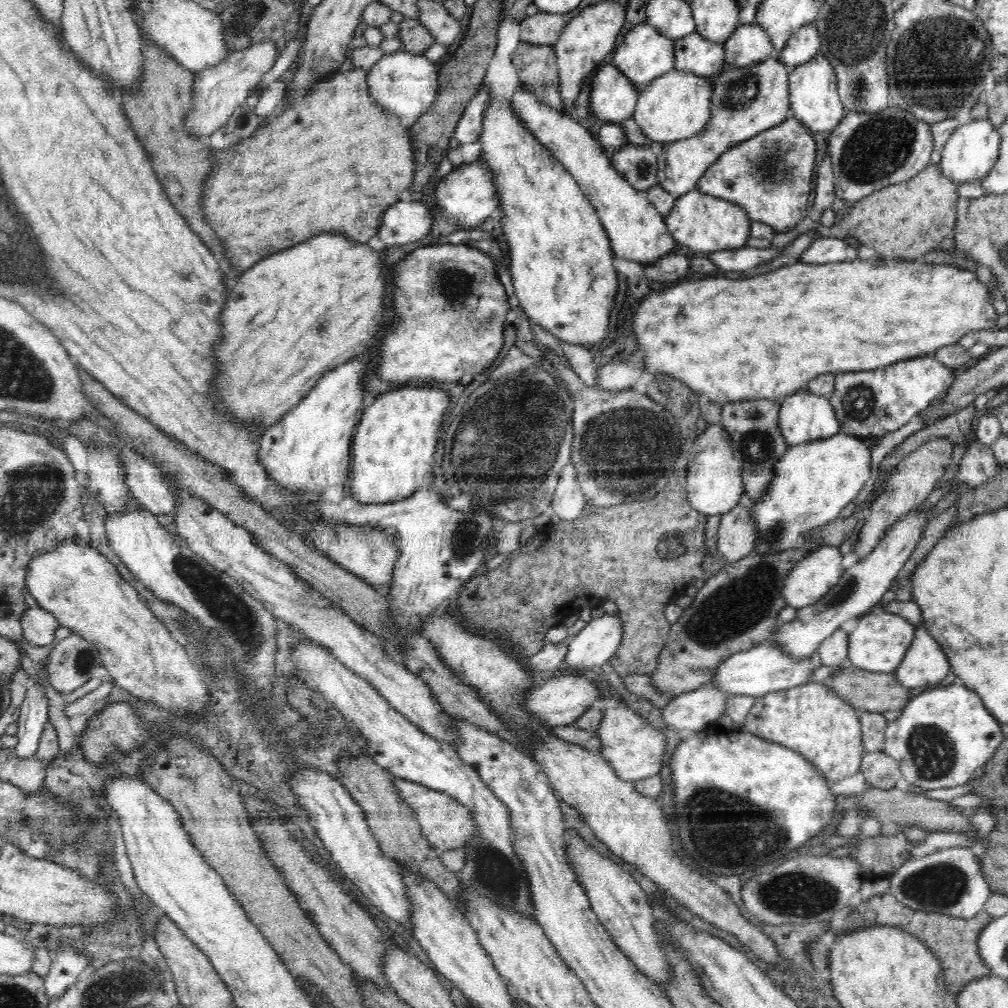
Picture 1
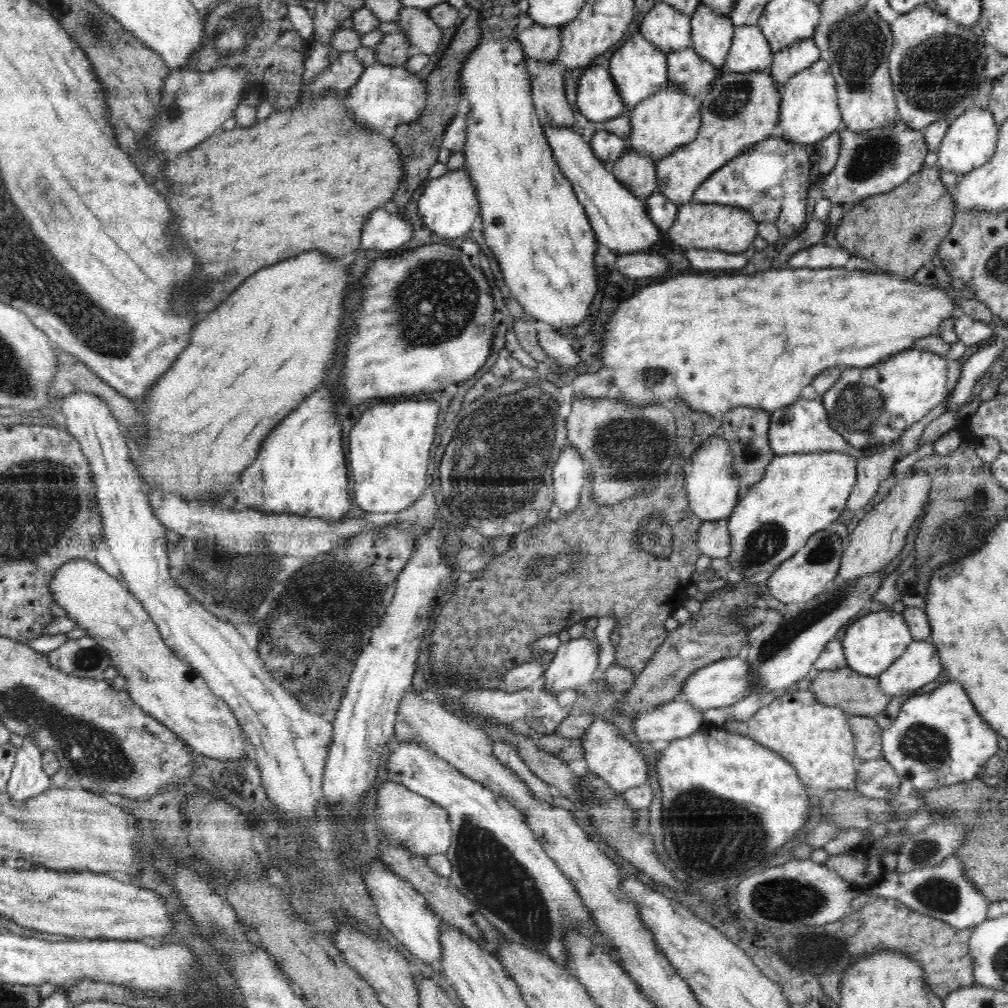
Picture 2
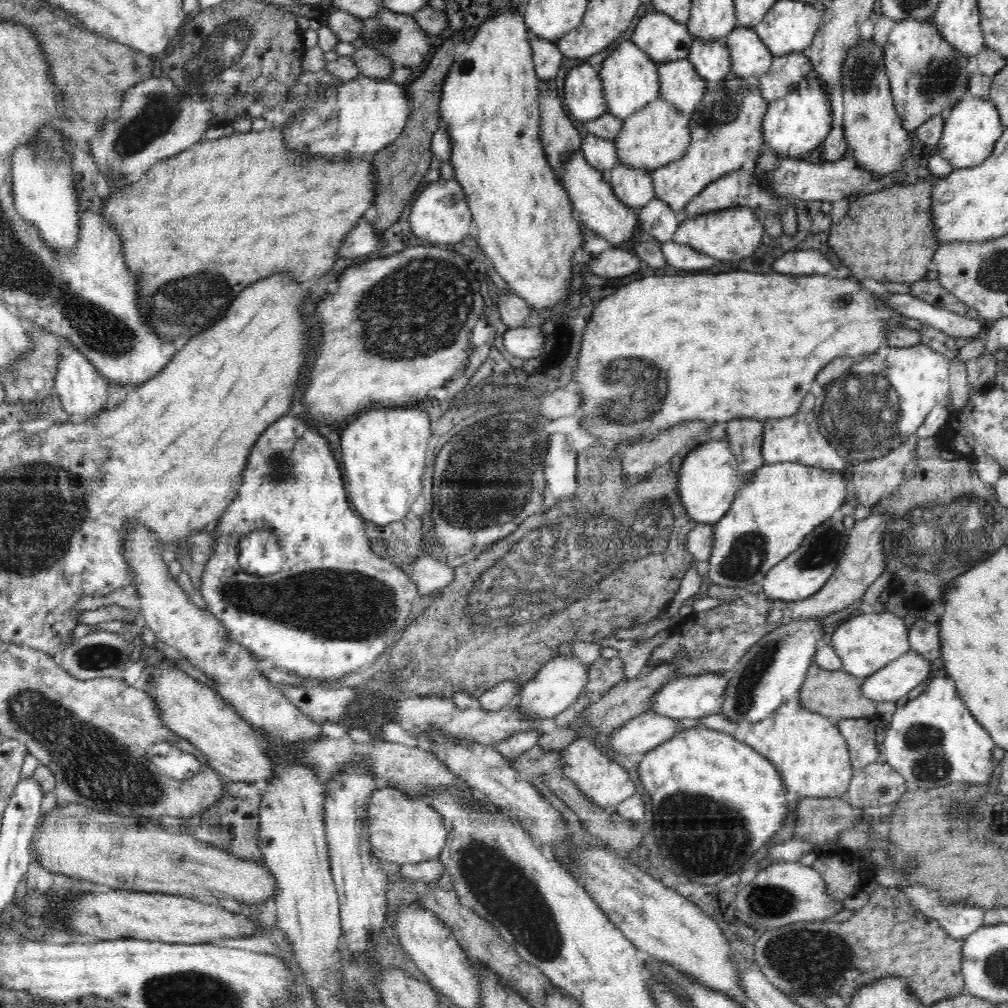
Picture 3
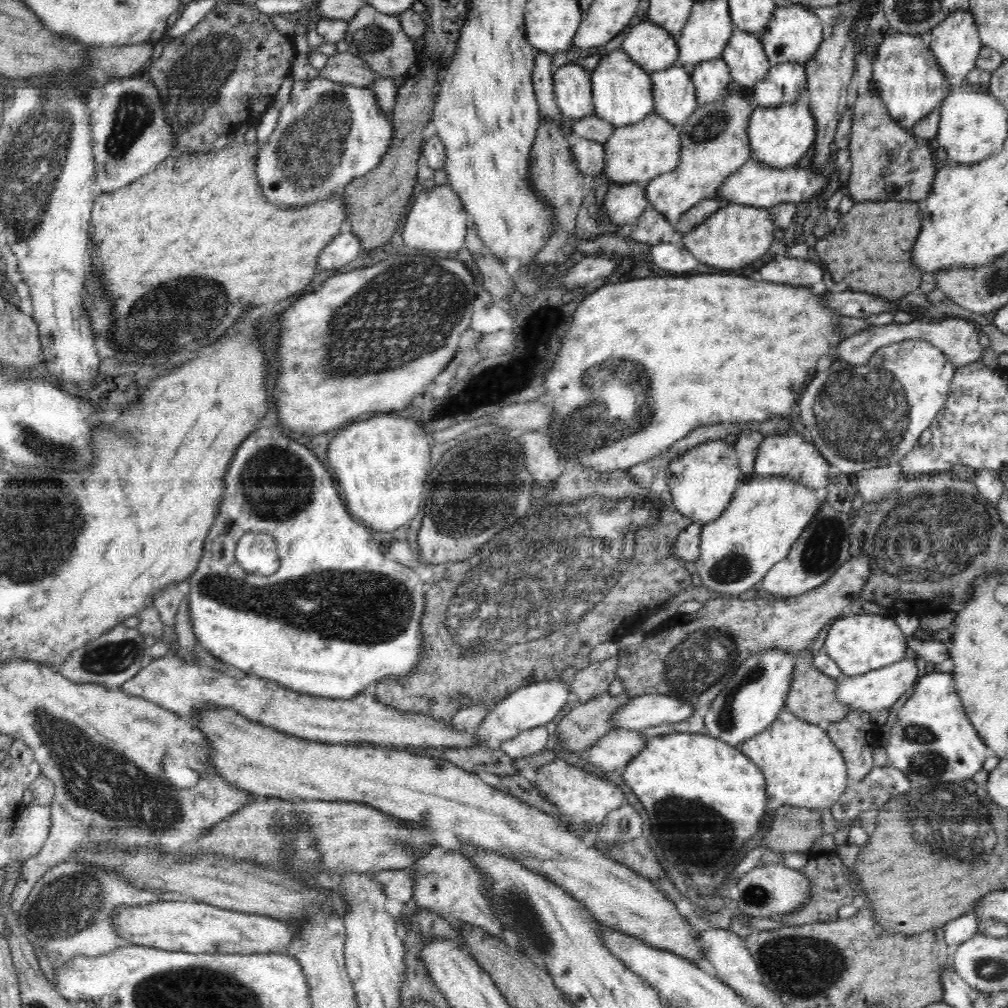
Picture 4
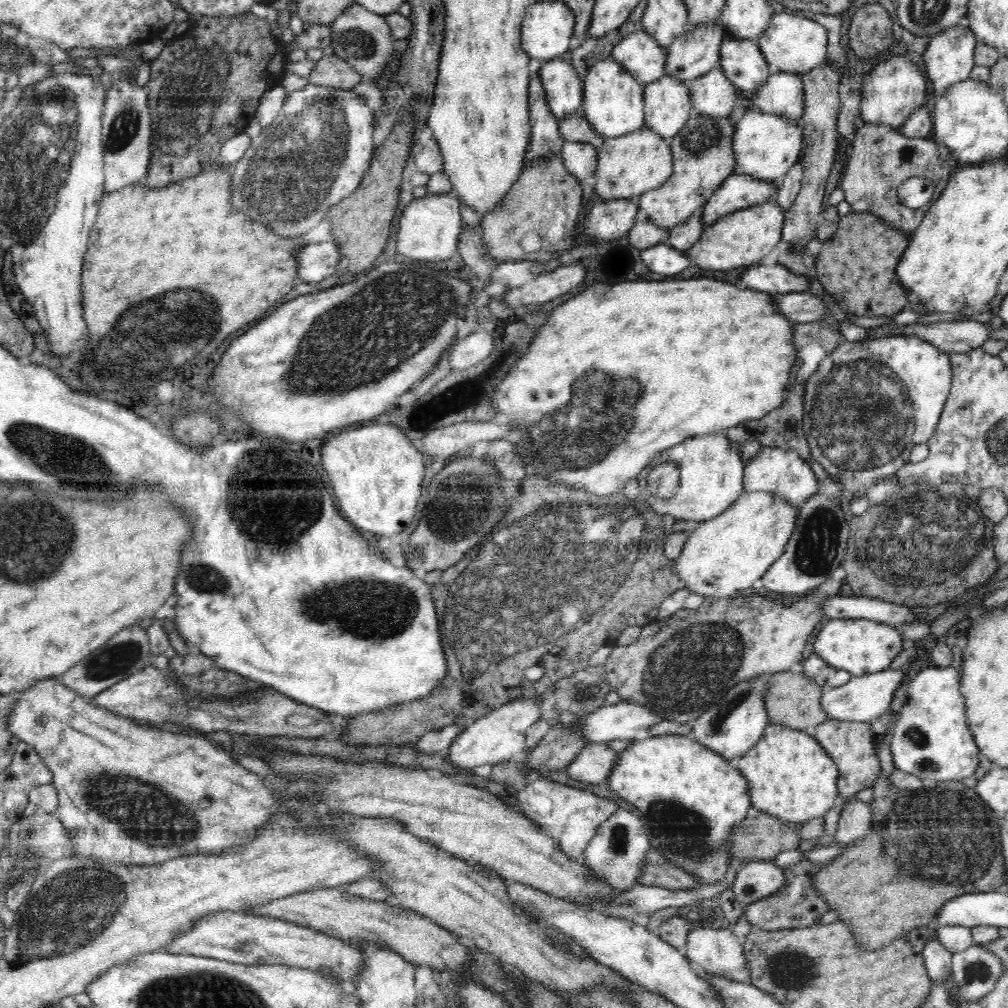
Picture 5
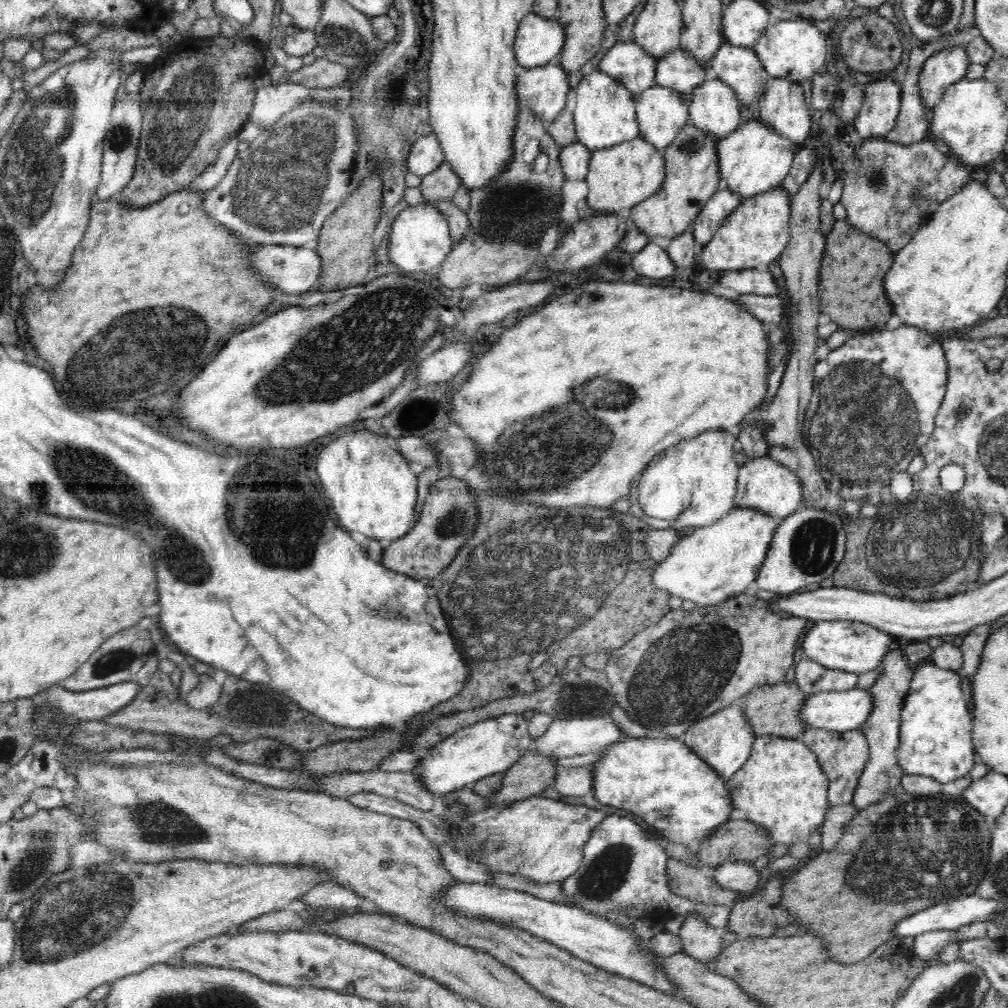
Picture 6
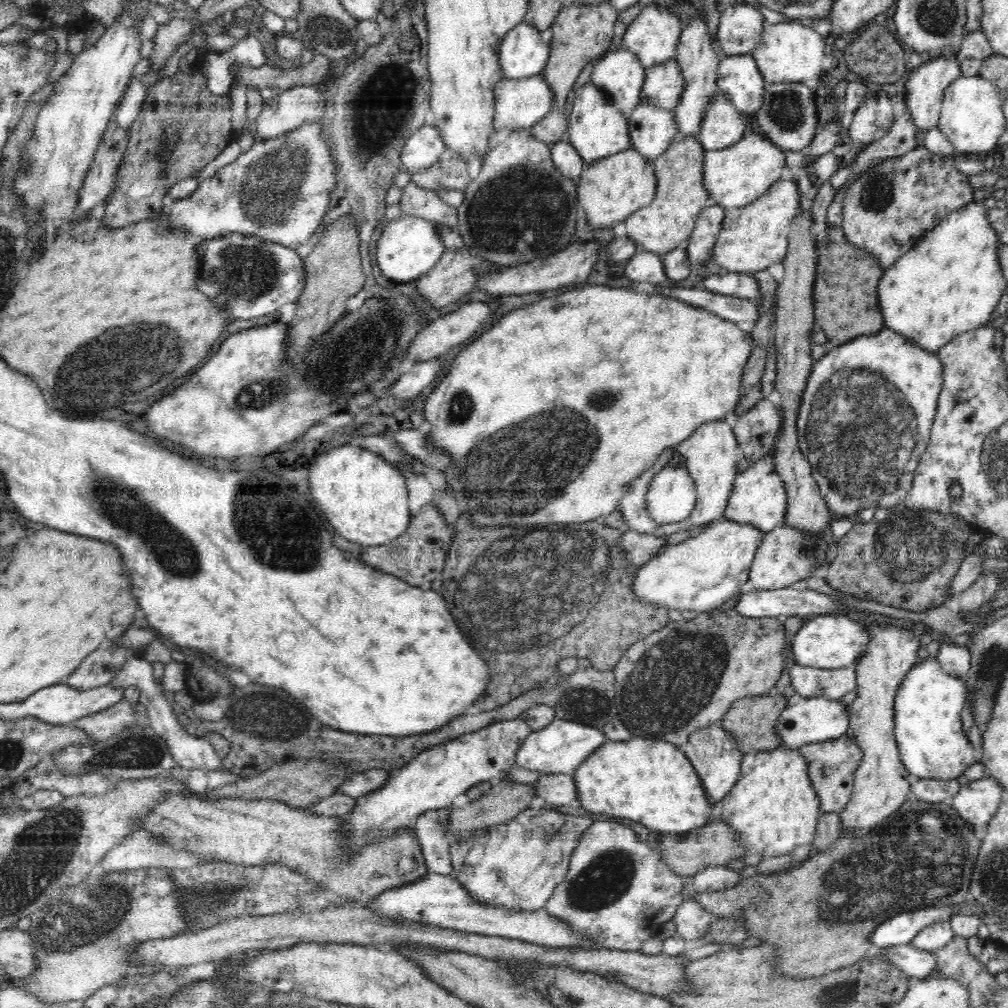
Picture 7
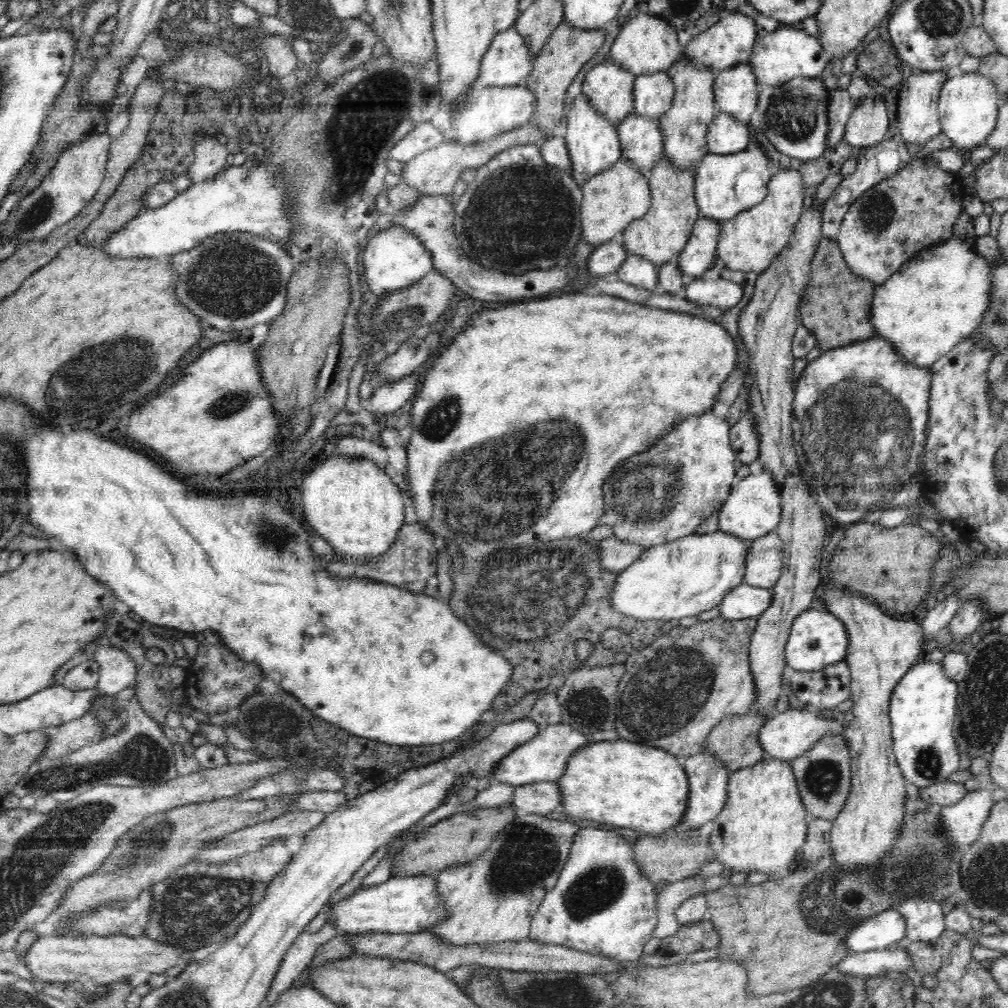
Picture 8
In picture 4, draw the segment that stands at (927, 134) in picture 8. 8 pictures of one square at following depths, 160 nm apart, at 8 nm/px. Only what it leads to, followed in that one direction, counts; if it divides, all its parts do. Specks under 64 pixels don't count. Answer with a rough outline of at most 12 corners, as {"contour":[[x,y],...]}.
{"contour":[[971,12],[948,14],[929,48],[947,78],[974,70],[984,46]]}

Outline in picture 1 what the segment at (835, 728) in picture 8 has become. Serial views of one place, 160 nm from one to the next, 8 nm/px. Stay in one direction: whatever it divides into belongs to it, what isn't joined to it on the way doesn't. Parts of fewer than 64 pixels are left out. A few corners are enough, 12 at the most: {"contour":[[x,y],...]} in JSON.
{"contour":[[921,625],[893,674],[916,689],[948,678],[940,644]]}

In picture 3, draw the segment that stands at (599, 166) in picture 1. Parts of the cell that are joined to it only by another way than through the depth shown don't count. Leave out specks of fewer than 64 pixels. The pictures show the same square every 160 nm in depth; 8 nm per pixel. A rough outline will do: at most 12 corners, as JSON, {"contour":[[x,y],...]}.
{"contour":[[581,150],[560,169],[581,223],[611,247],[640,232],[639,210],[616,199]]}

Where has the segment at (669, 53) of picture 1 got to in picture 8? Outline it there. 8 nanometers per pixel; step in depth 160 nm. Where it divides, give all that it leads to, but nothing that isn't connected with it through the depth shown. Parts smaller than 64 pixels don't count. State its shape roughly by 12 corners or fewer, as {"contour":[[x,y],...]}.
{"contour":[[574,98],[565,143],[580,187],[622,157],[616,124]]}

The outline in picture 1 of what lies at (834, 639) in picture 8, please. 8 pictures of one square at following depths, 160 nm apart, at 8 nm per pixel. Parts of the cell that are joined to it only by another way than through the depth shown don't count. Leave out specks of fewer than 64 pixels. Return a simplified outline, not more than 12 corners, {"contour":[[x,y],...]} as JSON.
{"contour":[[882,610],[859,617],[848,660],[893,672],[915,637],[904,617]]}

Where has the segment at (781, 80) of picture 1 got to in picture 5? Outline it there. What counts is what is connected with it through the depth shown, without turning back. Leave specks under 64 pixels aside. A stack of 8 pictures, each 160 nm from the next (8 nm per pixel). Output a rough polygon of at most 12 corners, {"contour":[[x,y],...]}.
{"contour":[[692,115],[673,171],[637,199],[662,229],[703,209],[736,166],[732,119]]}

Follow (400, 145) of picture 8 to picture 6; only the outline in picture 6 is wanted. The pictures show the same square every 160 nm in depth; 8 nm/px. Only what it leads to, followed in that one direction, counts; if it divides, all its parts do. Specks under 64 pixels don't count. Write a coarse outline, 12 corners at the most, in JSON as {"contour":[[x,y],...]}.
{"contour":[[432,132],[420,136],[407,156],[412,174],[434,172],[445,156]]}

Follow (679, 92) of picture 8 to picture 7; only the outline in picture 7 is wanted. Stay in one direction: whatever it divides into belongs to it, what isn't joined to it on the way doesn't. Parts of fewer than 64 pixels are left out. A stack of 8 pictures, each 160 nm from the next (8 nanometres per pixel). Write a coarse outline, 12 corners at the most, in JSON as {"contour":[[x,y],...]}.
{"contour":[[703,14],[685,25],[674,58],[685,82],[675,141],[698,135],[719,91],[720,57]]}

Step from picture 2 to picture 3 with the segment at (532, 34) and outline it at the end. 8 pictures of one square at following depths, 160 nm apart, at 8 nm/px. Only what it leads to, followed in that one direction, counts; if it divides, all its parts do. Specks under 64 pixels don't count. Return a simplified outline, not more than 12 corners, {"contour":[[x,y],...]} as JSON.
{"contour":[[529,41],[538,80],[552,82],[563,54],[553,41]]}

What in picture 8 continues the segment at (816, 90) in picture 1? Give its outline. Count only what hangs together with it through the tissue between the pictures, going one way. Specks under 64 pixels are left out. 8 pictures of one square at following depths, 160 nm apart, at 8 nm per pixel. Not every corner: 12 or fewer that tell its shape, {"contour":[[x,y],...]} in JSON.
{"contour":[[753,145],[708,153],[695,172],[700,219],[735,218],[767,196]]}

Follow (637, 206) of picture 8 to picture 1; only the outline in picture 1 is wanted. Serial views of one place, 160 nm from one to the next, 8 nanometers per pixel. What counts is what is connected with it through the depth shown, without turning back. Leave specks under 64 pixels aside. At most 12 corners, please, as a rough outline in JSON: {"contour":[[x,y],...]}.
{"contour":[[675,68],[652,80],[633,119],[650,141],[696,136],[712,78]]}

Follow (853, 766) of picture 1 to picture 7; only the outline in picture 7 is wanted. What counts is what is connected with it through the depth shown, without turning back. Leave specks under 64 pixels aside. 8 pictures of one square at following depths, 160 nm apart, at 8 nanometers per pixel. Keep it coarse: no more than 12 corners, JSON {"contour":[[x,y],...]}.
{"contour":[[798,750],[743,756],[722,823],[761,858],[812,844],[819,797]]}

